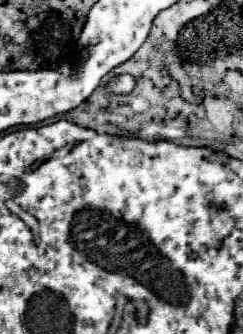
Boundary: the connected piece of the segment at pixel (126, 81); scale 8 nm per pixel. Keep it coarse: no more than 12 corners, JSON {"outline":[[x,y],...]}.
{"outline":[[117,75],[107,85],[111,93],[129,93],[135,87],[131,75]]}

